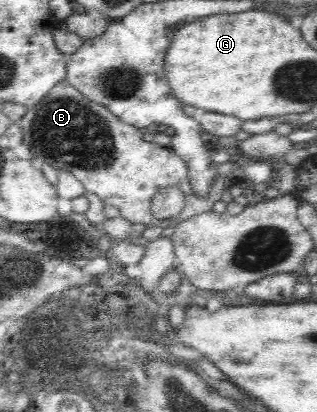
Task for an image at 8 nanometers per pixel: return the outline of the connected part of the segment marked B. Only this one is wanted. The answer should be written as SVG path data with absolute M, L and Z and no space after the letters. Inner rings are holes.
M63 80L54 86L39 104L28 107L16 124L23 128L23 140L25 144L33 146L31 150L45 158L47 164L51 164L58 171L71 173L83 185L83 190L93 192L104 205L111 205L119 211L119 216L125 218L131 224L142 224L150 227L155 225L174 228L181 221L189 220L197 214L203 214L212 210L213 205L221 200L222 192L227 186L227 180L223 175L211 178L209 182L209 196L199 199L191 188L191 179L187 163L172 149L171 146L161 146L155 141L147 142L143 139L144 131L130 124L123 124L107 107L97 104L85 98L77 89ZM161 186L178 186L186 198L183 210L174 218L166 222L156 219L151 214L151 198Z

